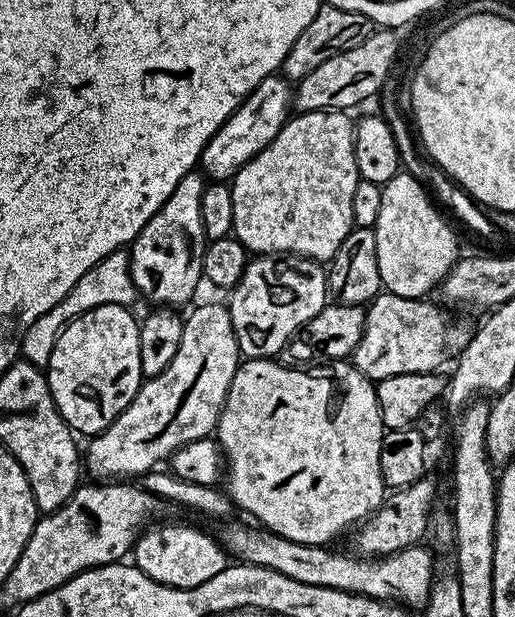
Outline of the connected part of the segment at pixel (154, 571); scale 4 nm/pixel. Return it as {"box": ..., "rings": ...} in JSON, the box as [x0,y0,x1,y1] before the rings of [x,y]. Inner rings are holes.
{"box":[134,523,226,587],"rings":[[[164,523],[161,527],[156,526],[149,526],[136,540],[134,563],[142,573],[167,587],[202,585],[202,581],[210,581],[210,577],[222,573],[226,565],[224,548],[209,532],[207,535],[188,523]]]}

